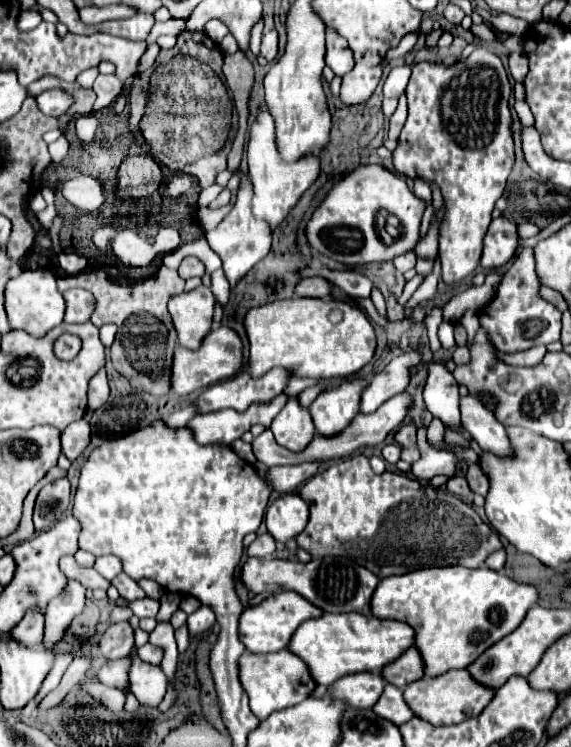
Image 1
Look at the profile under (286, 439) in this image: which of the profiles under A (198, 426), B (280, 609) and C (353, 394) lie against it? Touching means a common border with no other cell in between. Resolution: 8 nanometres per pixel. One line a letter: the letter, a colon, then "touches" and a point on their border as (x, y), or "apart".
A: touches (279, 413)
B: apart
C: touches (311, 421)

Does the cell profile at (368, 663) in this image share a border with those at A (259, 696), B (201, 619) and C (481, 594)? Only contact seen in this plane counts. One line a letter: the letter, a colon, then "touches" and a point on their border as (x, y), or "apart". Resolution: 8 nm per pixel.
A: touches (306, 664)
B: apart
C: touches (398, 620)

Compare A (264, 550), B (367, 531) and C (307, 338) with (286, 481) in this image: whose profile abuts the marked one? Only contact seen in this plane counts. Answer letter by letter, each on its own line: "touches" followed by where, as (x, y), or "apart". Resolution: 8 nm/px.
A: apart
B: touches (309, 478)
C: apart

